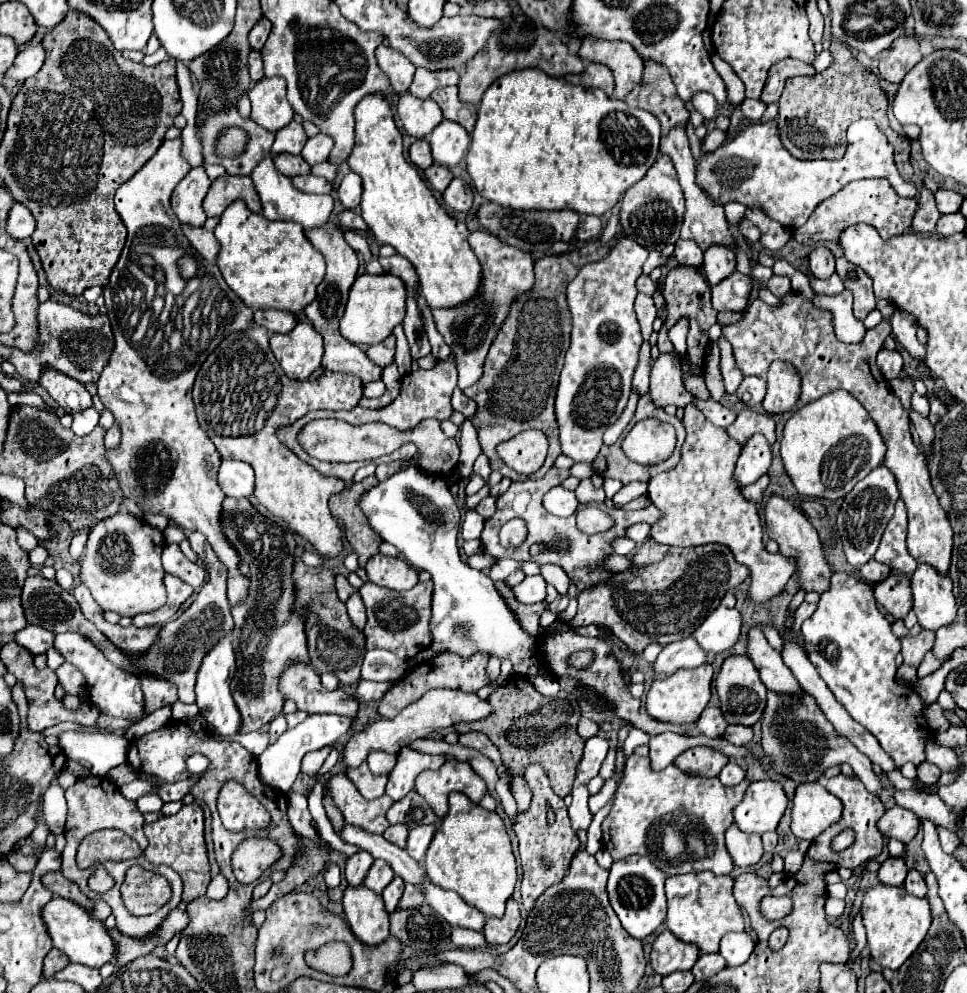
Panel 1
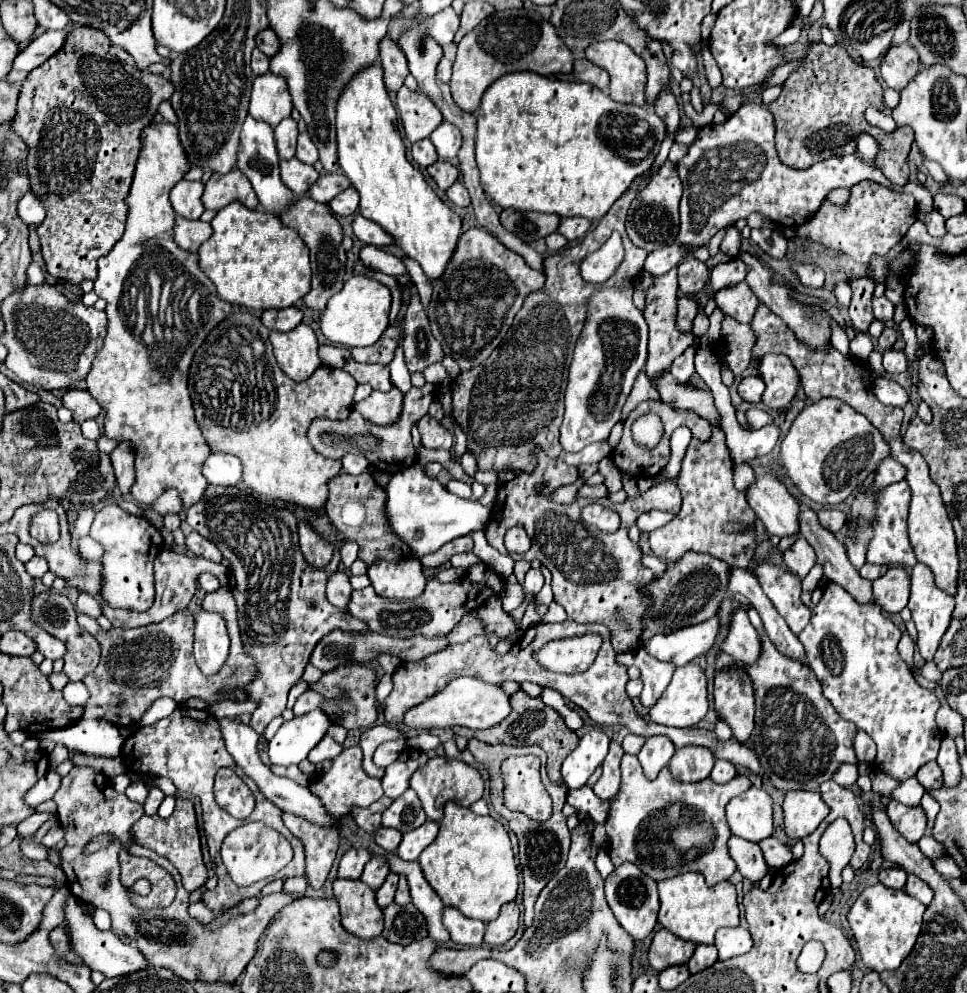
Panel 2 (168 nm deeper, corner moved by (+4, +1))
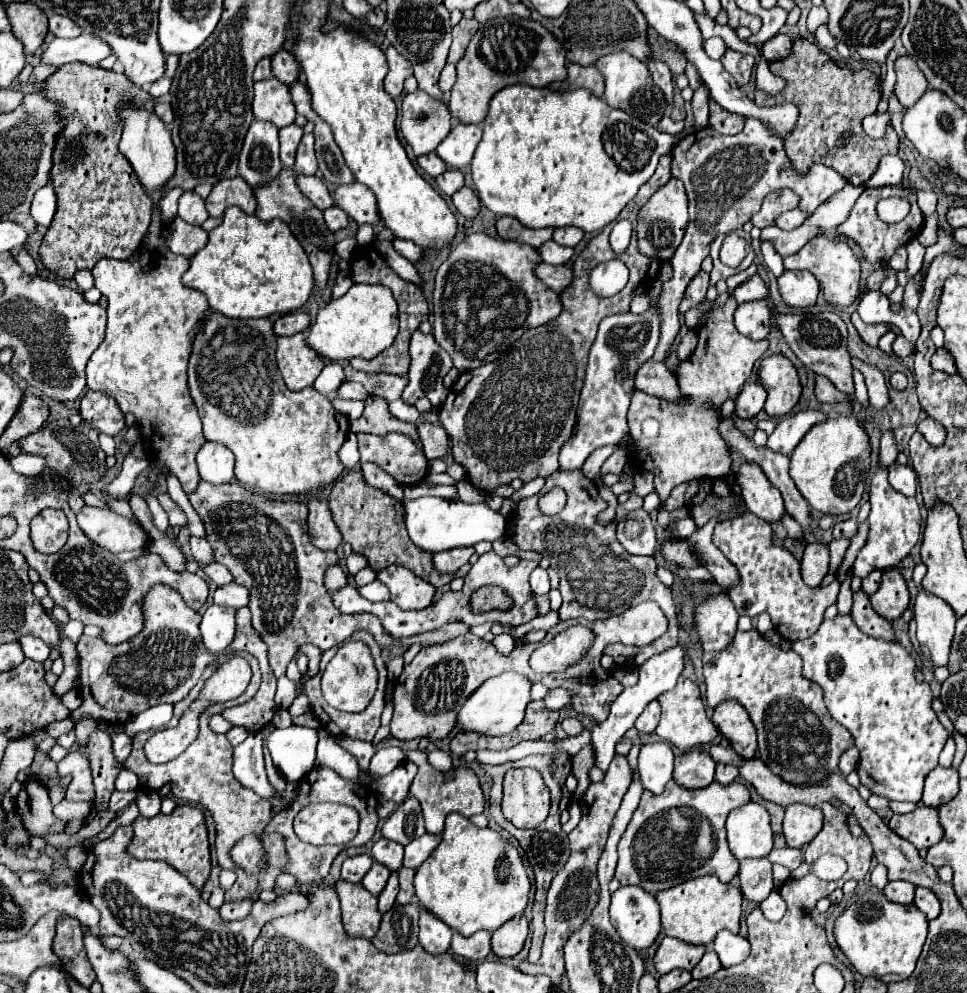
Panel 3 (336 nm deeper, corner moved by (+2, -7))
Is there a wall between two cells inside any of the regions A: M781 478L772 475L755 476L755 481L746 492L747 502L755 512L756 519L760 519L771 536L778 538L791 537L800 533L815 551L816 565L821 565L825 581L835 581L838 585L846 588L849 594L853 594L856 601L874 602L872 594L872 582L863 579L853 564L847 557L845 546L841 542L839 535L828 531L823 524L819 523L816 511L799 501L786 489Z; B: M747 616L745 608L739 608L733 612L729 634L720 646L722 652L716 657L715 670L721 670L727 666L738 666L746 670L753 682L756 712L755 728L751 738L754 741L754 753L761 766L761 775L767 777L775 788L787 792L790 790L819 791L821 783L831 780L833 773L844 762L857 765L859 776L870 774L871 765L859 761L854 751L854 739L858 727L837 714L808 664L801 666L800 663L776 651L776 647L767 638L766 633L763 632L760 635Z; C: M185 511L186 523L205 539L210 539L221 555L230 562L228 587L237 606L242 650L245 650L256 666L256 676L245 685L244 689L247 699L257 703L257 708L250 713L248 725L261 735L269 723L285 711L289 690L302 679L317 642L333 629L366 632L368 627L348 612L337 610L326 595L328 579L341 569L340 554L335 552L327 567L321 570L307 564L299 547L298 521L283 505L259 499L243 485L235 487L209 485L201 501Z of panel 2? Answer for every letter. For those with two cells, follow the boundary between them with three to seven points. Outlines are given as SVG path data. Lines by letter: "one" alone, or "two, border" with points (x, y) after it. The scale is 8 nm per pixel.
A: two, border (800, 501), (798, 512), (800, 532)
B: two, border (760, 635), (761, 651), (755, 663), (740, 662), (724, 651), (722, 652)
C: one

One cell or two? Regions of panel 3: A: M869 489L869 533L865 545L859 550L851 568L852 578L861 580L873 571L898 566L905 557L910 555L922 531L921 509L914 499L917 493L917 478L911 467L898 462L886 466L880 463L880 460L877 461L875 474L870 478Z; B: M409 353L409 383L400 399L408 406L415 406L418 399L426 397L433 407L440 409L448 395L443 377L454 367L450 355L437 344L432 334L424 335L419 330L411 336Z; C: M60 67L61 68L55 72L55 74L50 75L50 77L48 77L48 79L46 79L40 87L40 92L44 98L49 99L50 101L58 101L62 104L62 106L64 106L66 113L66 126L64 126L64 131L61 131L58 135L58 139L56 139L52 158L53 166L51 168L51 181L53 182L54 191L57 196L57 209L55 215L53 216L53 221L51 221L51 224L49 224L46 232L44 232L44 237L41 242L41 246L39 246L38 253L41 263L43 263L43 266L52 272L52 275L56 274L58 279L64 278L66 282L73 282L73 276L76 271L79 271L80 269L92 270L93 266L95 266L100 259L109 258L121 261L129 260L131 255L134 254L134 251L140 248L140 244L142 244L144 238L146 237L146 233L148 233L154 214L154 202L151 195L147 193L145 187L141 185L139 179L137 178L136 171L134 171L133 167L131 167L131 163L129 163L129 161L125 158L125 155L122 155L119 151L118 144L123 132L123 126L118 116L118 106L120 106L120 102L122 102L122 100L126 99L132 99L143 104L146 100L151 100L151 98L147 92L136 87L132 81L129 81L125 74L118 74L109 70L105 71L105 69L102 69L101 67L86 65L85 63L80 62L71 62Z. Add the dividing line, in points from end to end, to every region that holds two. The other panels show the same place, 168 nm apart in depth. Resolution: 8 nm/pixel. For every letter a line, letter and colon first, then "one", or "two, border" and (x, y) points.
A: two, border (888, 466), (887, 479), (889, 483), (900, 493), (913, 498)
B: one
C: one

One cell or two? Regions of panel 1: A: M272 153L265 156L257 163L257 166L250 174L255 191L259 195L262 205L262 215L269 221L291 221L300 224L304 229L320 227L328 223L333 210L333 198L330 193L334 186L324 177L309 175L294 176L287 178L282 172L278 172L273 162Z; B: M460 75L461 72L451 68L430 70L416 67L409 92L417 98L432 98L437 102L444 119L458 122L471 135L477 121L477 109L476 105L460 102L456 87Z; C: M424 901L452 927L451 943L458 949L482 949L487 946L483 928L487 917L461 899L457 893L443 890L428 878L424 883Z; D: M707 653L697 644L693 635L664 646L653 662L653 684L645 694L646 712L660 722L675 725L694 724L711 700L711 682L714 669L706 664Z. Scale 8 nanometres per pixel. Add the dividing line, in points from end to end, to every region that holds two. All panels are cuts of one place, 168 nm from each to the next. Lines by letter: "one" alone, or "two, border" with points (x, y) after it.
A: two, border (292, 179), (291, 183), (302, 191), (329, 194)
B: two, border (455, 86), (439, 86), (429, 95), (430, 97)
C: two, border (452, 927), (464, 927), (481, 932)
D: two, border (705, 663), (692, 668), (677, 669), (668, 676), (655, 677)

